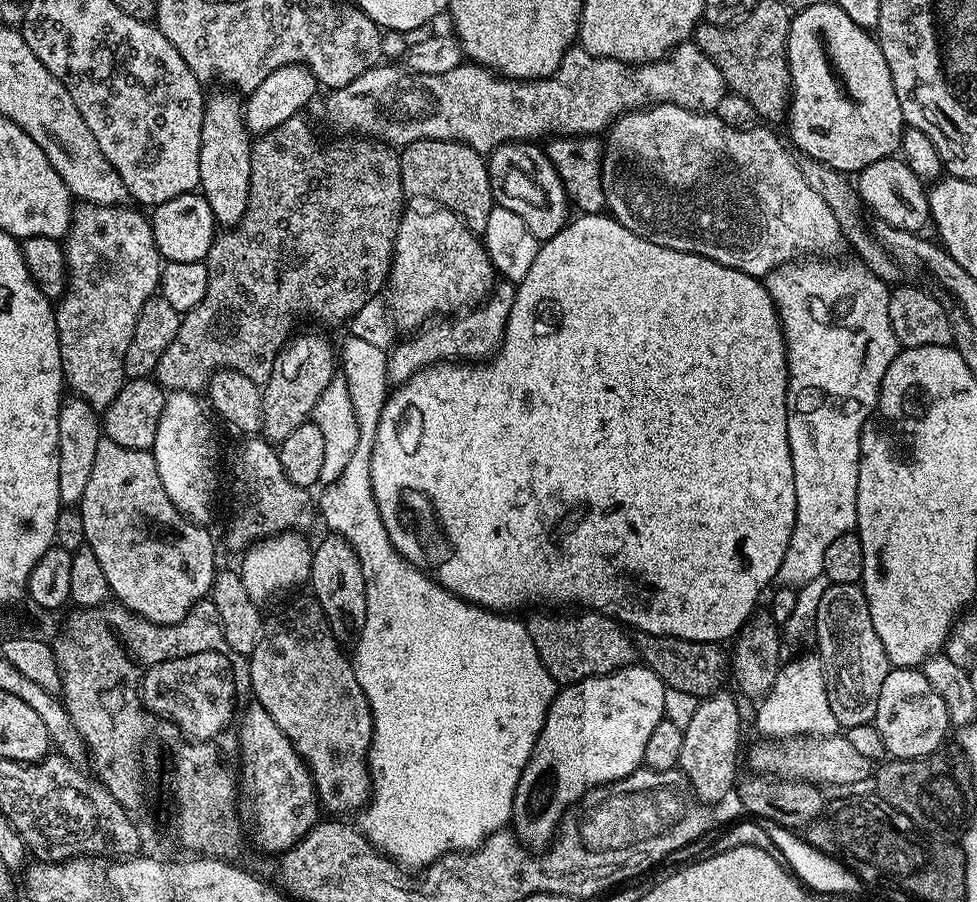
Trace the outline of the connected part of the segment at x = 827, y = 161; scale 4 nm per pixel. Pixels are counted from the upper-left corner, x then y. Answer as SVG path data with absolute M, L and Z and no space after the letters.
M836 2L812 4L809 8L802 9L800 13L797 11L793 15L792 25L788 31L788 69L792 79L792 98L788 106L786 125L788 124L788 132L792 135L791 147L797 153L805 152L803 155L807 159L830 166L836 172L859 174L866 166L870 166L879 160L889 159L901 147L906 125L902 106L898 106L898 94L894 94L894 78L890 78L890 66L886 66L886 54L882 54L879 39L869 29L854 22L854 19L850 18L850 15L846 14L845 10L840 8Z

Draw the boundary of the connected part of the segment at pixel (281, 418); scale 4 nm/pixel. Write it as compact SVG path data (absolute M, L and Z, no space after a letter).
M304 332L301 336L293 335L276 356L274 370L270 374L270 382L262 385L264 394L262 398L263 439L278 446L292 431L298 430L298 426L309 423L318 398L322 398L322 390L326 390L326 386L330 386L330 382L337 379L337 376L338 352L334 344L331 344L320 332Z

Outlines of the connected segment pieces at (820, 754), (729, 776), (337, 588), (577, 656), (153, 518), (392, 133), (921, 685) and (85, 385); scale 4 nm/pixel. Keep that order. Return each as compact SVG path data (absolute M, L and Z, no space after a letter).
M847 735L805 736L781 740L779 742L760 742L752 748L748 756L751 771L756 774L771 774L777 778L806 780L817 786L828 784L860 784L874 772L873 761L862 758L862 754L850 746Z
M718 690L699 701L690 722L684 729L683 744L677 764L690 782L696 797L709 806L716 806L731 788L733 791L738 780L735 760L742 721L737 711L736 698L724 691Z
M335 534L325 537L312 553L311 595L319 602L333 636L341 645L348 646L360 635L362 626L366 626L366 582L362 578L358 554L354 554L350 542Z
M591 610L533 612L536 613L526 620L530 642L534 642L534 650L538 650L542 666L546 666L557 685L576 684L587 676L605 676L620 668L629 667L637 659L633 637L611 616L603 616L602 613Z
M101 438L98 442L98 450L94 453L94 466L90 470L90 482L86 482L86 494L82 494L78 507L82 514L85 545L94 554L94 558L98 558L98 566L105 575L109 593L129 612L135 612L137 616L141 616L144 612L144 580L176 580L176 560L218 560L218 550L212 545L209 529L189 522L176 509L174 502L170 502L170 494L166 494L166 490L162 490L162 478L158 478L158 466L154 462L151 451L130 450L126 446L118 446L118 442Z
M694 42L680 44L677 48L672 49L667 56L663 56L660 60L655 60L649 64L627 64L626 62L618 62L617 60L590 54L585 48L573 46L568 49L568 52L562 58L562 62L558 66L558 70L555 74L542 78L541 80L510 80L507 76L493 72L491 68L483 68L481 64L475 62L462 63L454 70L446 70L446 74L418 74L417 72L409 71L408 68L404 66L395 68L392 64L395 63L381 63L375 68L366 70L366 74L354 78L354 82L350 82L345 88L333 88L327 93L328 97L324 100L324 112L328 115L329 122L332 123L338 131L348 132L344 134L356 133L361 137L371 138L393 146L413 144L419 140L457 140L466 146L470 146L475 152L489 154L503 144L512 141L540 142L545 138L555 138L558 136L596 136L611 128L612 125L615 124L616 119L624 115L625 112L634 112L637 108L651 108L653 104L673 104L674 106L682 106L691 112L706 112L712 114L715 113L718 102L722 102L726 91L726 85L722 78L722 70L718 70L718 66L714 66L714 62L710 62L710 58L706 58L704 51Z
M889 667L886 682L878 694L878 710L874 721L878 734L882 734L884 751L898 760L921 760L941 751L944 739L949 739L950 721L946 714L946 702L934 691L934 686L926 682L920 668Z
M77 203L72 210L72 224L68 227L68 235L63 237L64 257L68 263L68 287L64 289L64 295L60 297L55 305L56 329L58 330L58 346L62 354L62 370L64 371L65 385L72 388L71 395L73 397L85 400L91 408L103 410L107 408L110 402L114 402L114 398L118 394L118 390L122 390L122 386L126 382L124 374L124 363L126 362L126 350L130 346L130 338L134 338L134 322L138 322L138 314L142 314L142 306L146 306L146 302L152 296L157 295L160 286L160 270L162 267L162 257L160 251L156 248L154 242L154 234L152 233L152 225L149 217L144 216L135 207L117 206L98 206L97 204Z

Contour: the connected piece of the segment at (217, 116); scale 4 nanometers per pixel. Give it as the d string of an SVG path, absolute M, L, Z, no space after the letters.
M228 90L220 91L224 92L217 96L209 95L204 106L202 146L198 154L199 191L206 202L210 202L210 210L217 225L229 229L240 223L248 205L253 141L250 139L248 125L244 122L241 97Z

